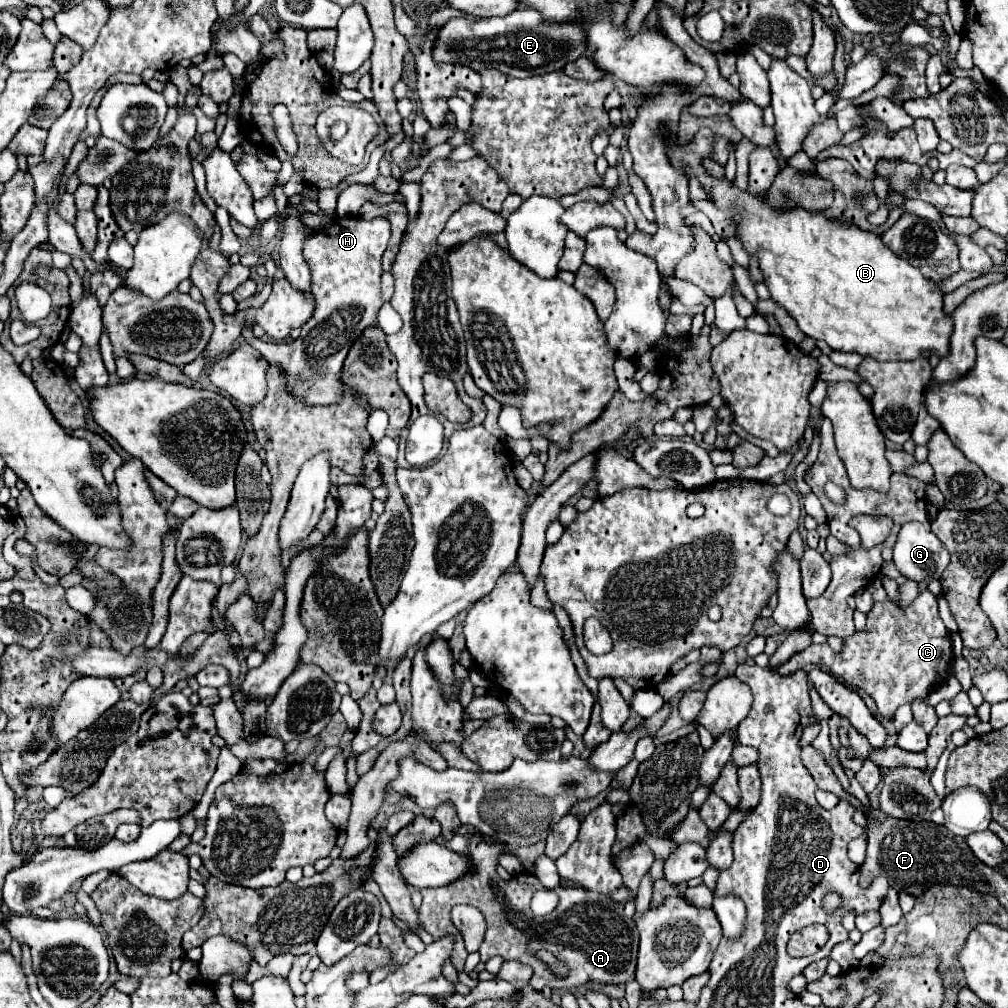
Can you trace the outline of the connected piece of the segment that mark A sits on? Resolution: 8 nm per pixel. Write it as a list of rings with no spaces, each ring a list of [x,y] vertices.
[[[475,833],[467,839],[465,857],[473,863],[473,869],[453,881],[451,885],[437,887],[437,889],[421,889],[423,905],[419,909],[421,921],[419,925],[433,935],[433,939],[441,939],[445,935],[453,935],[453,953],[451,961],[457,971],[463,969],[467,951],[463,947],[461,933],[453,927],[449,919],[449,911],[457,903],[477,907],[485,921],[485,939],[479,947],[481,961],[501,955],[505,961],[521,961],[529,965],[535,957],[529,955],[531,951],[545,949],[553,953],[559,961],[567,963],[569,977],[555,979],[551,983],[551,991],[579,991],[587,983],[599,985],[627,985],[635,979],[635,965],[637,965],[637,947],[639,947],[639,931],[635,921],[625,917],[623,901],[611,901],[609,897],[593,891],[583,889],[565,889],[561,885],[555,887],[555,893],[561,897],[557,909],[545,917],[535,917],[529,903],[535,891],[541,889],[539,879],[533,873],[517,873],[509,881],[503,881],[495,867],[499,863],[499,855],[503,847],[491,841],[485,841],[481,833]]]

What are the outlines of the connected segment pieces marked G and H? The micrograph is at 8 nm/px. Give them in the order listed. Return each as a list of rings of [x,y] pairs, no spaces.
[[[909,521],[897,535],[893,563],[903,577],[921,583],[941,577],[949,565],[949,553],[933,531],[927,531],[917,521]]]
[[[337,217],[337,221],[333,221],[329,227],[311,233],[311,237],[305,241],[303,255],[311,267],[311,289],[317,299],[317,309],[303,325],[299,339],[267,343],[255,337],[251,326],[242,332],[245,341],[249,341],[269,363],[281,365],[287,375],[289,389],[311,405],[341,401],[341,367],[353,339],[377,323],[377,311],[383,305],[381,257],[387,249],[389,229],[391,225],[385,217],[377,217],[373,221],[363,221],[359,217]]]

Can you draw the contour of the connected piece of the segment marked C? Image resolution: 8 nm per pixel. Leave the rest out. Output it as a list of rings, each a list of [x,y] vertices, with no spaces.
[[[925,589],[905,609],[895,607],[891,601],[875,603],[867,615],[867,629],[857,631],[853,637],[847,637],[839,653],[833,653],[827,643],[811,645],[809,649],[803,649],[789,657],[775,671],[787,677],[797,669],[821,665],[845,685],[861,687],[865,693],[869,693],[875,699],[879,713],[885,719],[891,719],[899,705],[909,703],[917,697],[927,697],[931,685],[943,685],[949,675],[951,661],[951,635],[939,617],[937,597]]]

